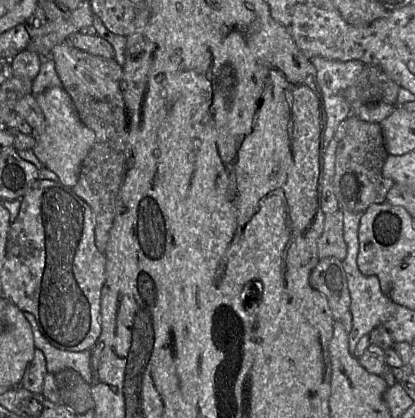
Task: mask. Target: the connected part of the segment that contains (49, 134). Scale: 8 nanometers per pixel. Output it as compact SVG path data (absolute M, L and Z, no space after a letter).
M62 86L48 88L42 93L34 96L43 112L45 129L41 134L34 135L36 143L32 151L44 168L49 169L58 176L58 181L60 183L70 188L74 187L79 177L82 161L94 144L95 133L80 121L70 96Z

